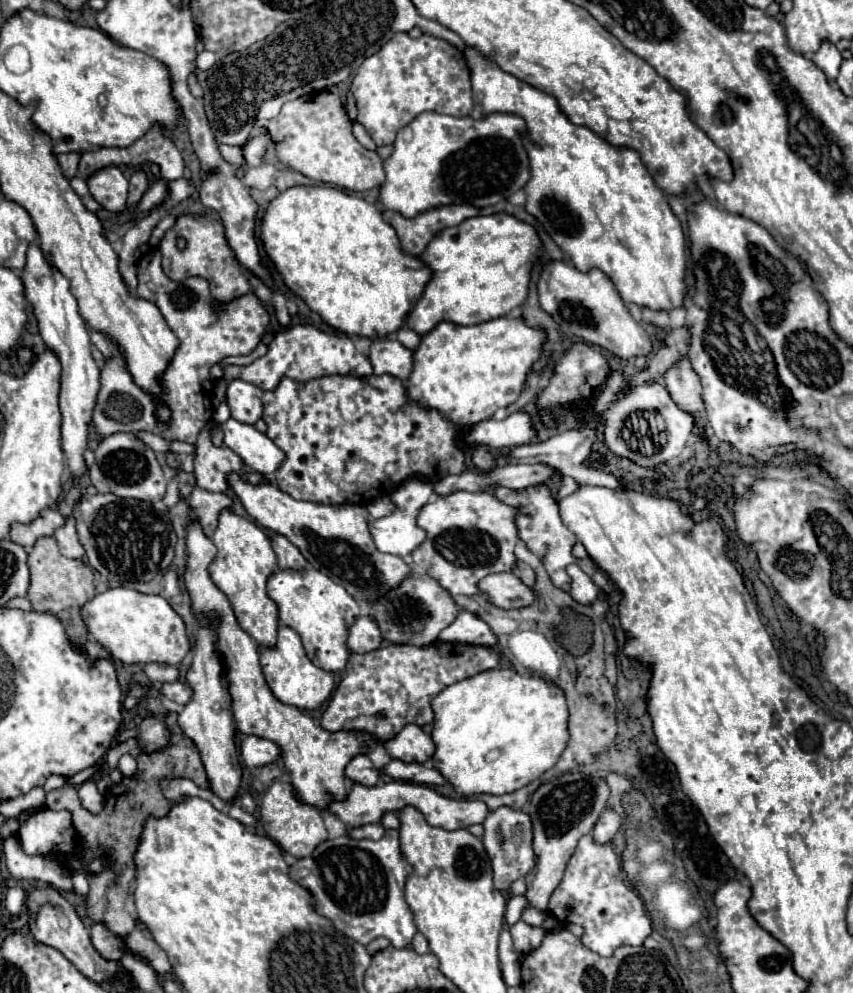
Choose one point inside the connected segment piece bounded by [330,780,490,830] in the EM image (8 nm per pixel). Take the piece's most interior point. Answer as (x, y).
(364, 805)

